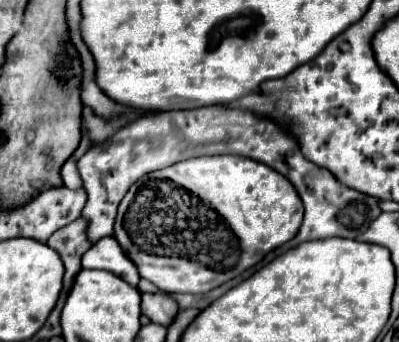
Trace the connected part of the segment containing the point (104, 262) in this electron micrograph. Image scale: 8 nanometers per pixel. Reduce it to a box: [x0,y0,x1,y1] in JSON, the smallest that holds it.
[82,237,140,287]

